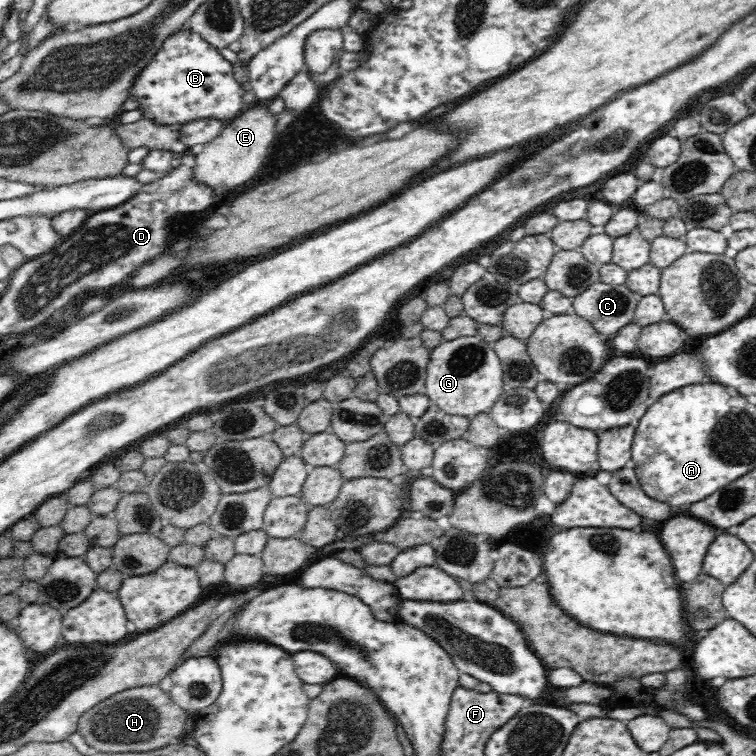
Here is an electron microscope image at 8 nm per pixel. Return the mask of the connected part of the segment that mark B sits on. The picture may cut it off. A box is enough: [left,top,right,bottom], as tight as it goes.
[131,30,247,124]

